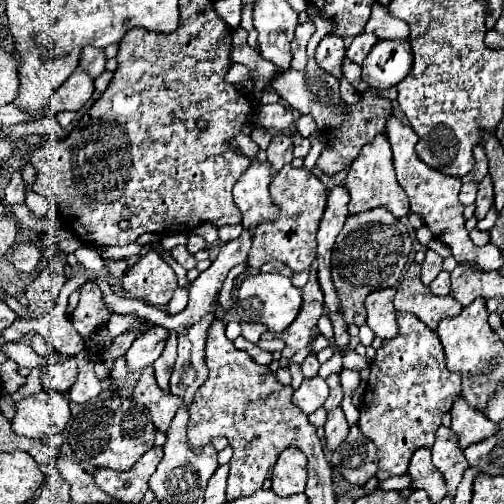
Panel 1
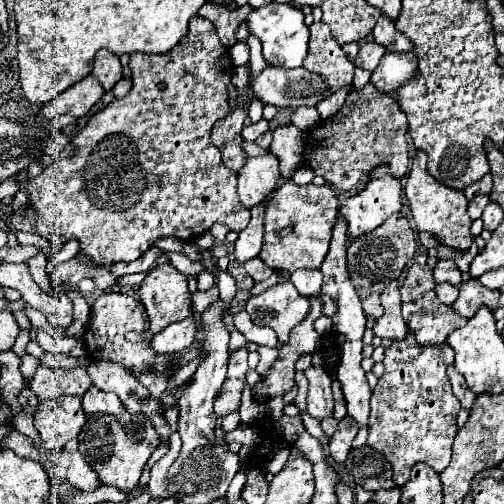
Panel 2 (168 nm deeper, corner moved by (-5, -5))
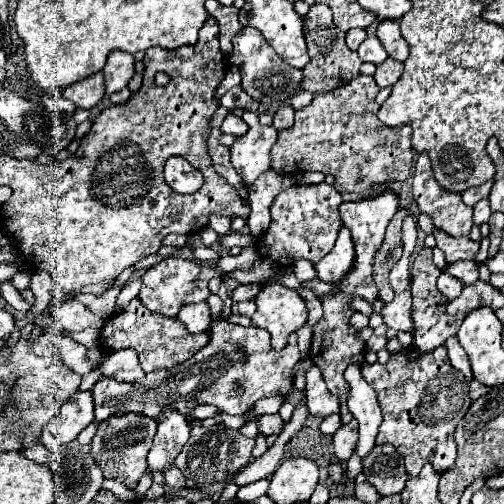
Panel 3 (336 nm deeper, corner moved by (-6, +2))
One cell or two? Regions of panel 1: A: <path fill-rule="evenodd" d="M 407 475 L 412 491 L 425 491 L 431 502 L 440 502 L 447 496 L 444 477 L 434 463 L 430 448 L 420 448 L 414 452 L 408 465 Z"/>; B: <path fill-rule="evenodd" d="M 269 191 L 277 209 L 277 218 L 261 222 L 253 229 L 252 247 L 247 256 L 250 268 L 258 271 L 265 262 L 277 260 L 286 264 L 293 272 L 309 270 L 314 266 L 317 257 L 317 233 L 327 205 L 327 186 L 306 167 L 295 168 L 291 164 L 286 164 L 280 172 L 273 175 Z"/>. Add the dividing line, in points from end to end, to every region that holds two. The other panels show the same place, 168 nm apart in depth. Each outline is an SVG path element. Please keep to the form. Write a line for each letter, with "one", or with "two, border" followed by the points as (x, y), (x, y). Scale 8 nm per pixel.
A: one
B: one

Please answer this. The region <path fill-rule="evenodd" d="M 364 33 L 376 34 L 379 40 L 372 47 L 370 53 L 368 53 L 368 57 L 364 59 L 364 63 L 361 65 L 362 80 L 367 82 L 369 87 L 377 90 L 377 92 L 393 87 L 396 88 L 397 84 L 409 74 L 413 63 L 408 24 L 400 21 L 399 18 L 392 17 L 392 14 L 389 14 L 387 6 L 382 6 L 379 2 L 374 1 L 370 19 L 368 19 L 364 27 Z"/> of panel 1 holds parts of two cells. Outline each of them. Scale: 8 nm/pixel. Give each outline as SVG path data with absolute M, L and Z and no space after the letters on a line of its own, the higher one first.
M374 1L370 19L364 27L364 33L376 34L379 39L387 40L409 40L410 29L406 22L389 14L387 6L380 5Z
M379 39L361 65L362 80L377 92L396 88L409 74L412 63L409 40Z

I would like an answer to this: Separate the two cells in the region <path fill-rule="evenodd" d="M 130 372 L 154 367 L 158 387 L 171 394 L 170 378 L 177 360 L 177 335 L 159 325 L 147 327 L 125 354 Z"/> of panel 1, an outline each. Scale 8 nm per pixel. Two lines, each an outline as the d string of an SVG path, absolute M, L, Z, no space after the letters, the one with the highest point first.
M152 325L152 328L147 327L142 335L136 337L136 340L125 354L130 372L138 372L142 368L145 369L145 367L154 364L154 361L158 360L164 353L169 336L169 329Z
M170 331L167 346L164 353L151 364L154 367L154 377L158 387L166 394L171 394L170 378L174 369L174 363L177 360L177 335Z

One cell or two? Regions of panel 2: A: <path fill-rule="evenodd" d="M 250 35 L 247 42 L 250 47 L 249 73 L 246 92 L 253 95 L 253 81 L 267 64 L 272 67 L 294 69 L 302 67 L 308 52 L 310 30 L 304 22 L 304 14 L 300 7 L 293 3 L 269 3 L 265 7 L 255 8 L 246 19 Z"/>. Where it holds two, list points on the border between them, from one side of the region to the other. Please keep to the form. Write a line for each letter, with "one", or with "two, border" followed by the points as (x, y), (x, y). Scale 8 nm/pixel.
A: two, border (250, 34), (254, 34), (259, 39), (262, 57), (268, 63)

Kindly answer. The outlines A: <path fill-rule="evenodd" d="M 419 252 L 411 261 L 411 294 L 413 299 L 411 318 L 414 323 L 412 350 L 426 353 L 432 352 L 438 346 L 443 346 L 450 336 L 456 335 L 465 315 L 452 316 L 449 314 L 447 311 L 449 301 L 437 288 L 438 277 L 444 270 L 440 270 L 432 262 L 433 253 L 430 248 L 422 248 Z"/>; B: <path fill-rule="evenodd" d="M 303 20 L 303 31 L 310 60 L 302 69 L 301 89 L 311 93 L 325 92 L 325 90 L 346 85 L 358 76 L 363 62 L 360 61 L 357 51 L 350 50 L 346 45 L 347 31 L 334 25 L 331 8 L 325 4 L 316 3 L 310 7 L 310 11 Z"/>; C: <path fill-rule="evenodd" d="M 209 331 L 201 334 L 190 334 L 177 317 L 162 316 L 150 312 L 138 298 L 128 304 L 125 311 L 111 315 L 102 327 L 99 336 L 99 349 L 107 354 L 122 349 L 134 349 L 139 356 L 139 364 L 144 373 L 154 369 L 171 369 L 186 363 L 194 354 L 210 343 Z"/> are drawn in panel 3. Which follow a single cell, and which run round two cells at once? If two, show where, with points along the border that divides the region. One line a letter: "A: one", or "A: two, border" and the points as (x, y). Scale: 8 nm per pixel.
A: one
B: one
C: one

